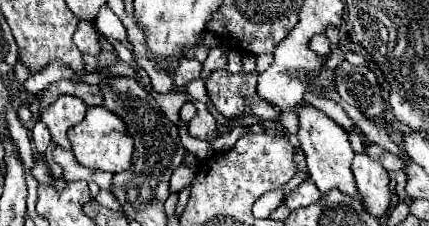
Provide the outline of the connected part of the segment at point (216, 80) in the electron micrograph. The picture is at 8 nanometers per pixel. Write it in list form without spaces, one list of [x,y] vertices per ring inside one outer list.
[[[212,71],[206,79],[206,91],[216,109],[232,119],[234,115],[254,115],[260,119],[276,121],[280,111],[272,109],[266,101],[256,97],[258,73],[230,73],[230,71]]]

